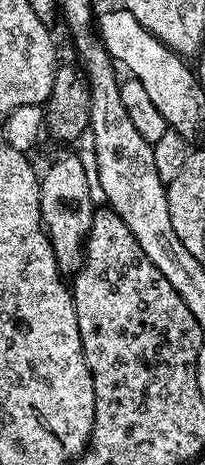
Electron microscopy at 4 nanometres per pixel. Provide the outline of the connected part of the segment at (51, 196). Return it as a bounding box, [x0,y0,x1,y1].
[39,157,95,275]

